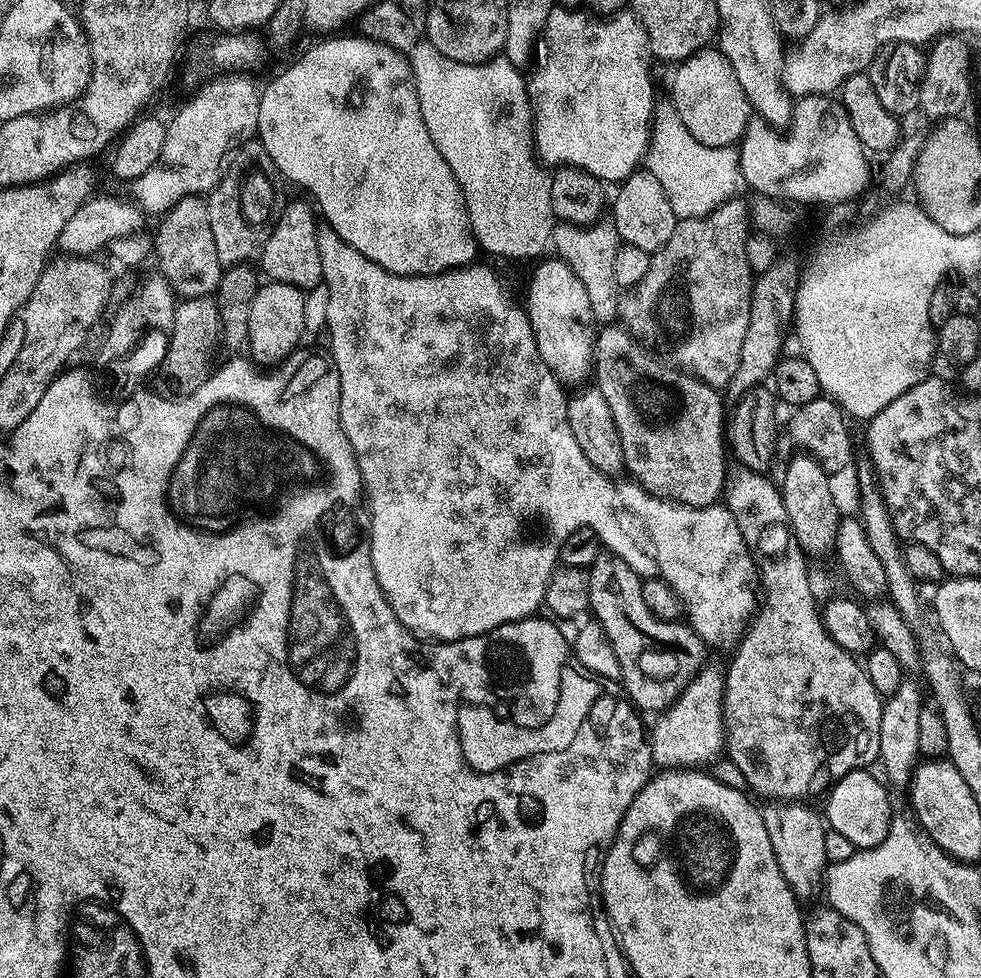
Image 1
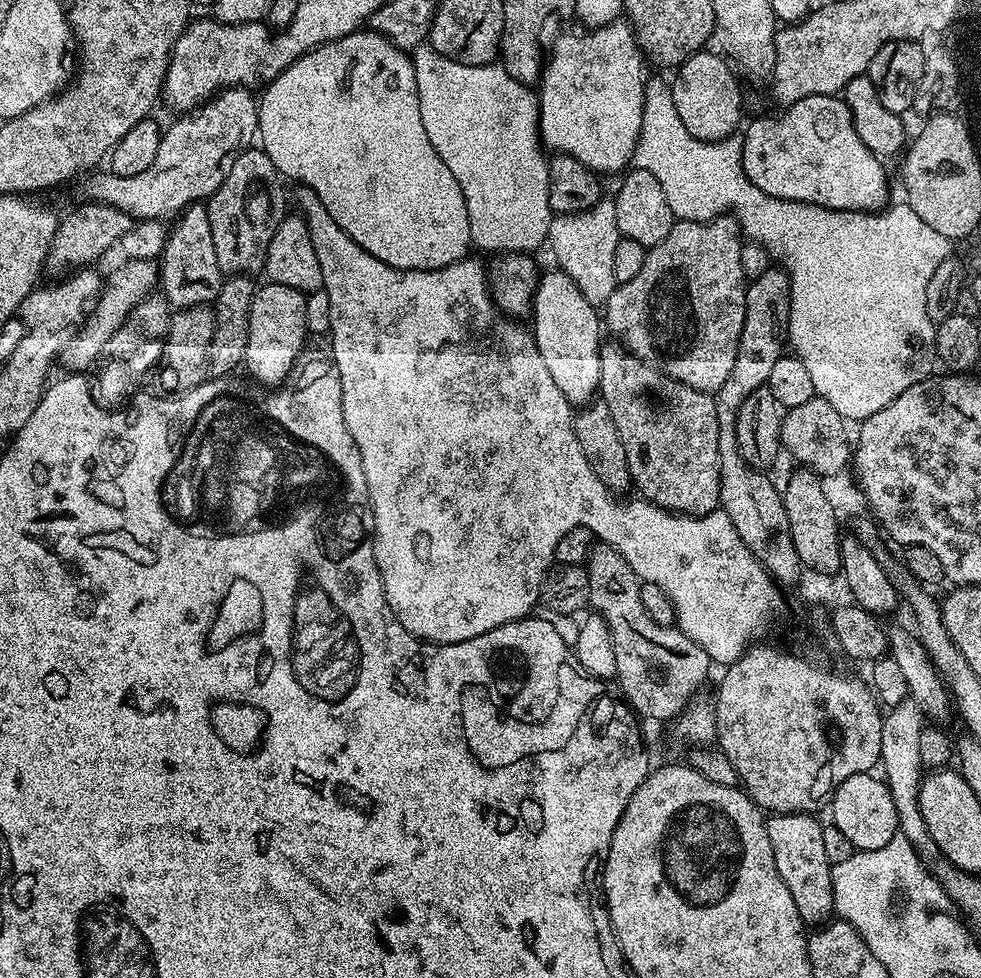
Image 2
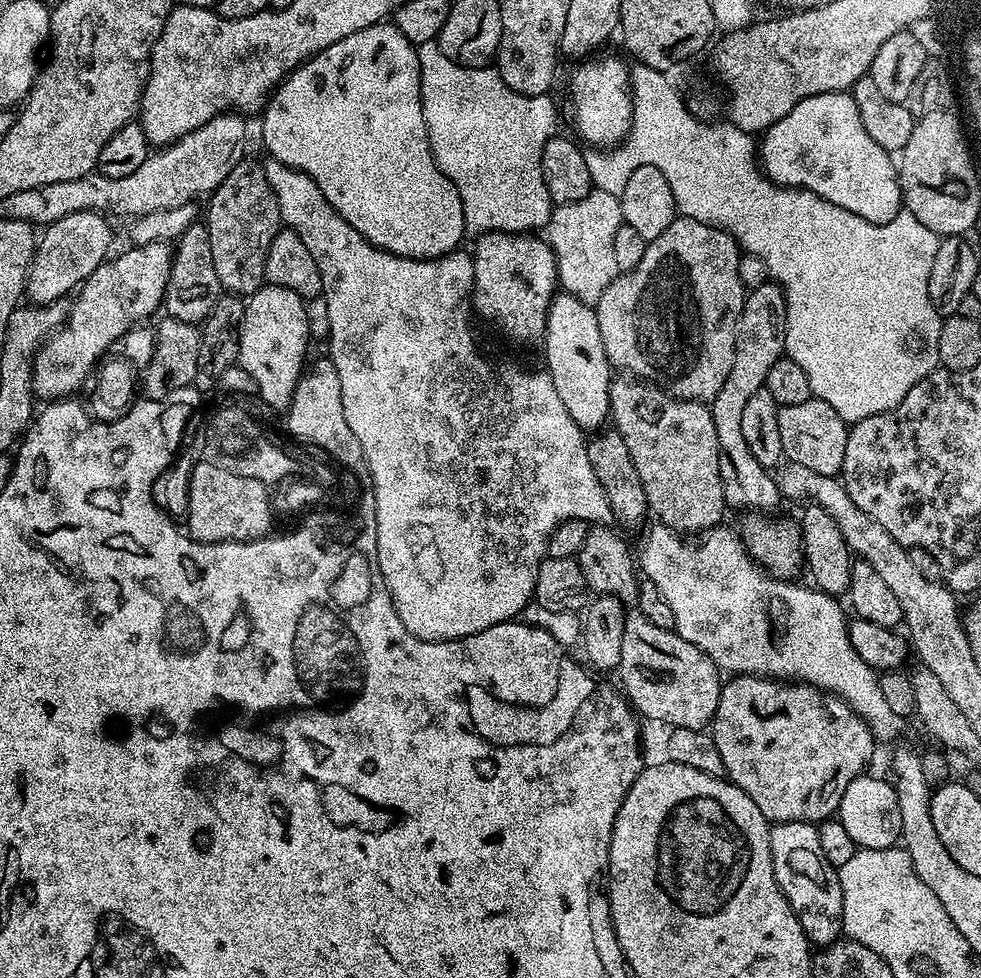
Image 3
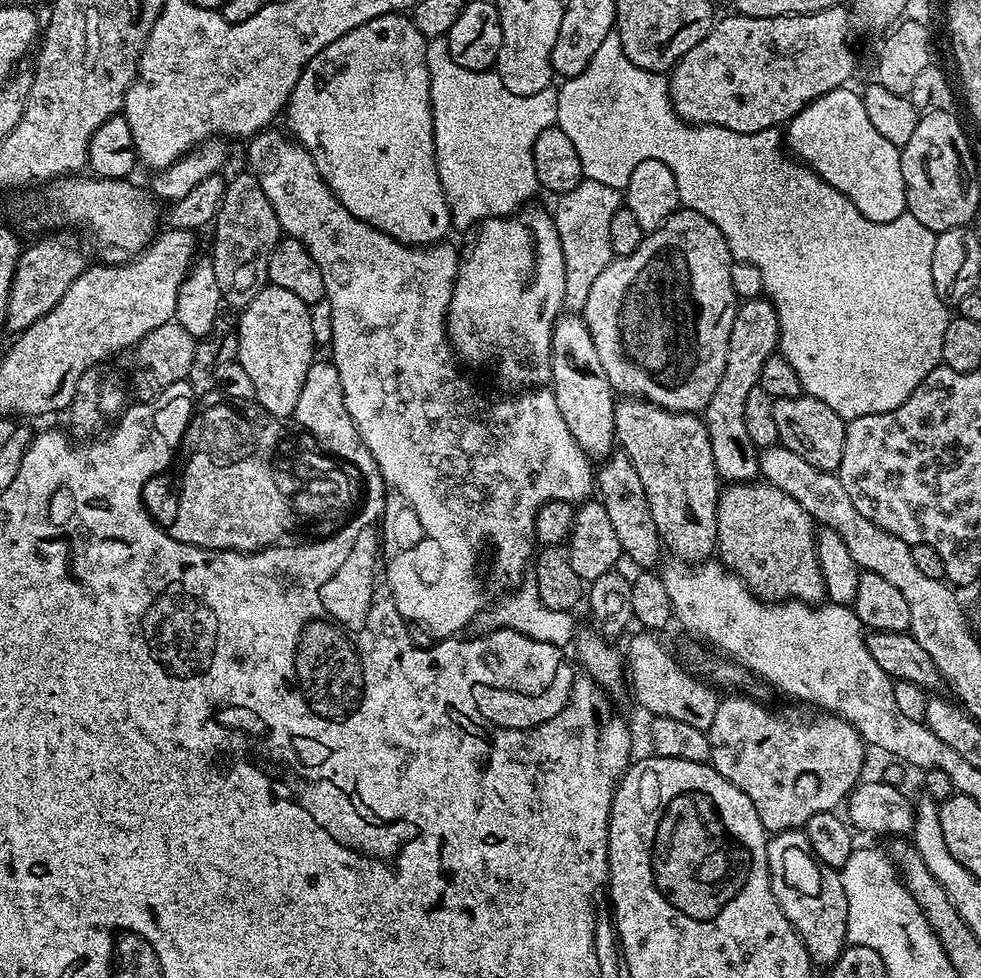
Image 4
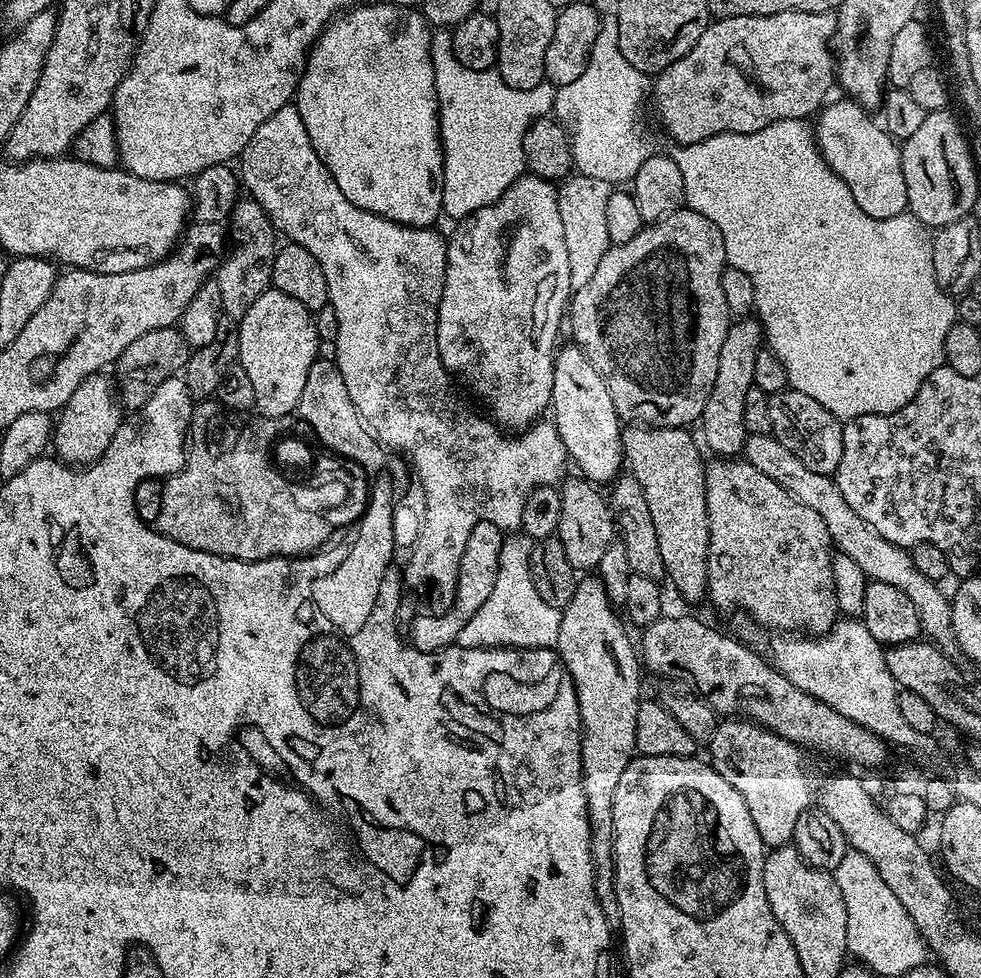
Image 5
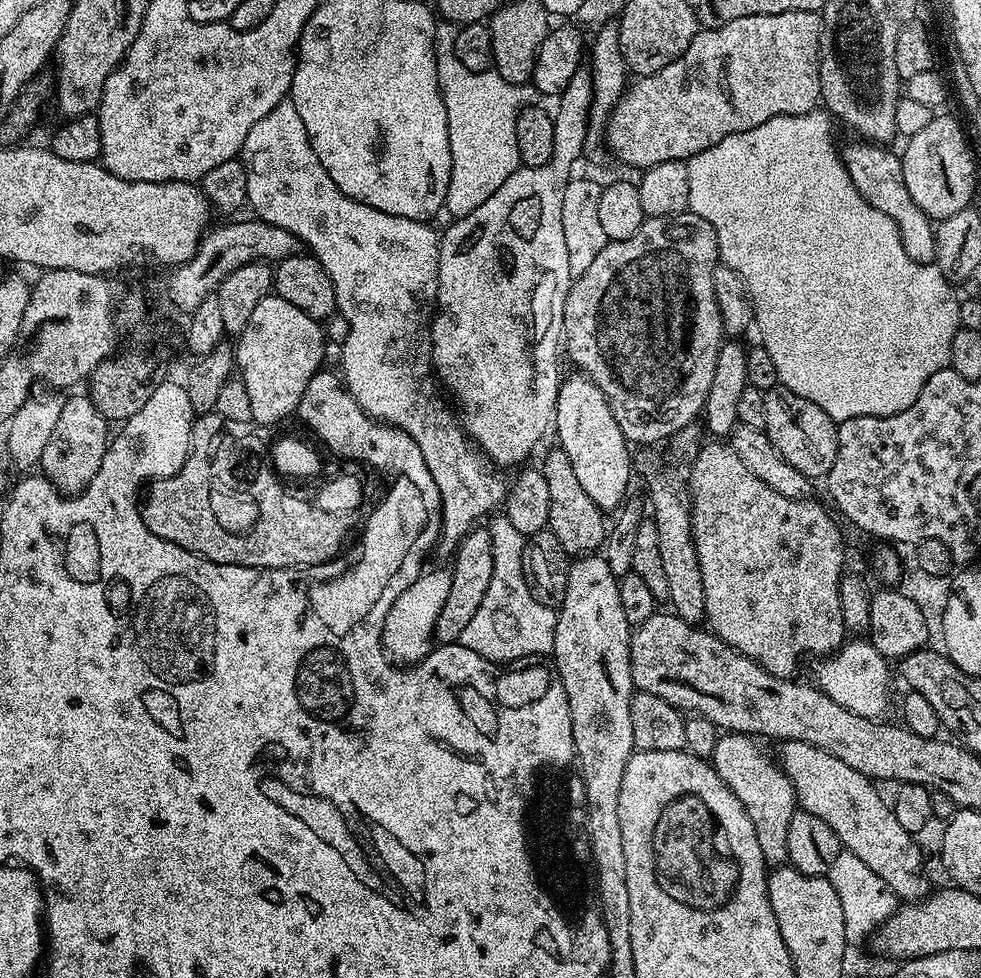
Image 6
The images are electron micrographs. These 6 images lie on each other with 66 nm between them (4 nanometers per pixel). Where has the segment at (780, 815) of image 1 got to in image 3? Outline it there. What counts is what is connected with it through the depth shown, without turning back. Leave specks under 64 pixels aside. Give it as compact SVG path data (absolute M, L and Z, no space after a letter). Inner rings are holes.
M803 820L772 824L768 834L774 878L786 902L790 902L790 910L794 910L798 922L802 922L802 930L812 946L832 944L841 939L844 927L840 873L822 854L819 833L815 823Z

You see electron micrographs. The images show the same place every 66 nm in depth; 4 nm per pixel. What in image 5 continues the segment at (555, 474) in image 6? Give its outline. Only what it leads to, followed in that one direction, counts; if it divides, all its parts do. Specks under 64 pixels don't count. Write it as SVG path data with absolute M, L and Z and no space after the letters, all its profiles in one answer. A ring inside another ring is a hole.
M565 479L559 485L562 514L558 518L556 536L562 542L562 550L566 550L566 558L572 568L596 570L602 562L602 554L606 554L606 550L610 550L610 546L617 539L618 524L605 493L603 496L600 493L603 491L591 480L575 479Z

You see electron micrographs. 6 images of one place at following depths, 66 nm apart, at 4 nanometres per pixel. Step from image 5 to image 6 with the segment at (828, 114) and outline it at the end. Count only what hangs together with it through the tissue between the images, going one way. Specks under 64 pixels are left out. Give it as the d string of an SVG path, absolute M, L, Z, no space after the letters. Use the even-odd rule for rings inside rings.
M860 142L864 144L843 145L842 159L844 169L850 174L854 186L864 197L882 214L889 216L900 227L900 237L904 243L904 249L912 260L923 261L924 244L935 245L936 233L933 221L928 219L925 212L910 198L910 190L906 190L906 182L902 178L900 169L900 156L897 153L887 152L872 142Z

